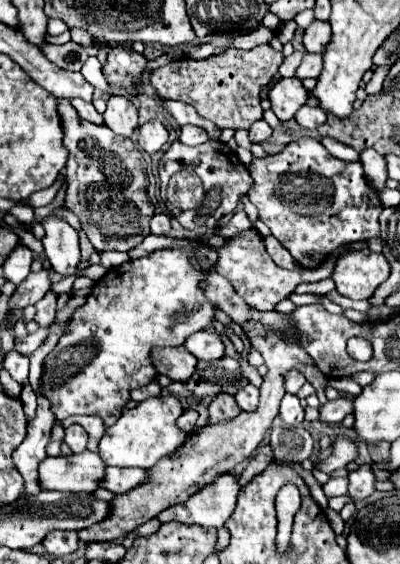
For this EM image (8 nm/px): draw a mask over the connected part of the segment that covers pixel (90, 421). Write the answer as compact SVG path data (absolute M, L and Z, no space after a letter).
M75 415L66 418L63 421L55 420L55 424L61 424L63 428L67 428L72 424L81 425L89 434L88 443L95 443L95 452L98 452L98 444L101 437L105 433L105 425L101 418L96 416Z

